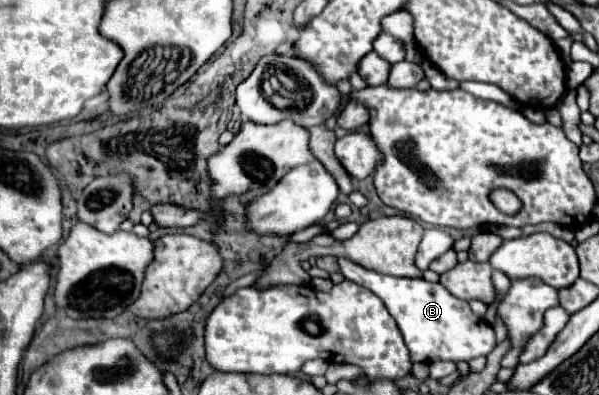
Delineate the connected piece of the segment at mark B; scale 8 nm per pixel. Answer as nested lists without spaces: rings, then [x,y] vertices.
[[[341,257],[339,259],[341,273],[355,281],[357,285],[367,287],[373,291],[389,309],[391,317],[397,321],[397,327],[405,339],[405,345],[411,353],[413,363],[433,363],[433,361],[471,361],[481,355],[489,355],[495,345],[497,337],[489,323],[485,323],[481,317],[477,317],[469,303],[463,299],[457,299],[451,295],[441,283],[431,283],[423,277],[391,277],[381,275],[369,269],[363,269],[361,265]]]

